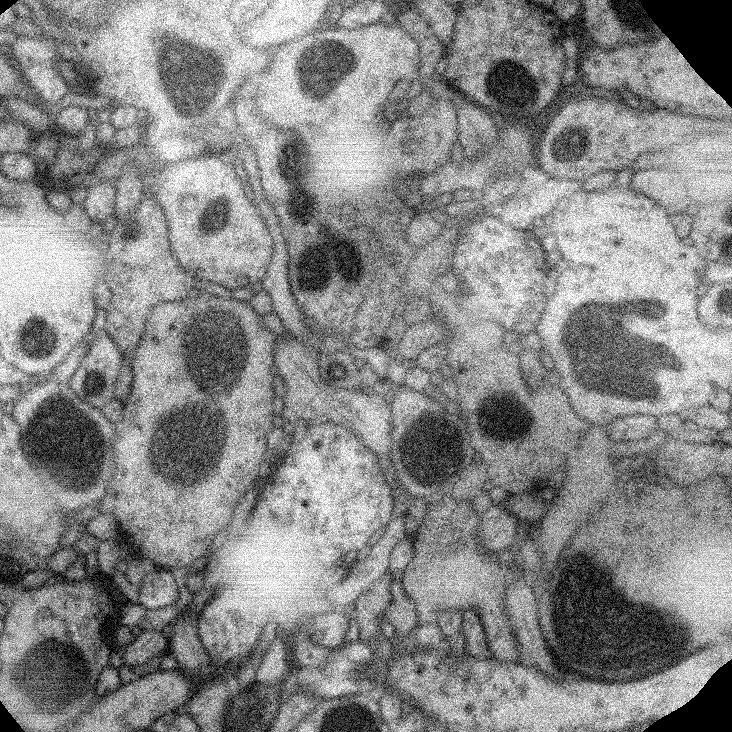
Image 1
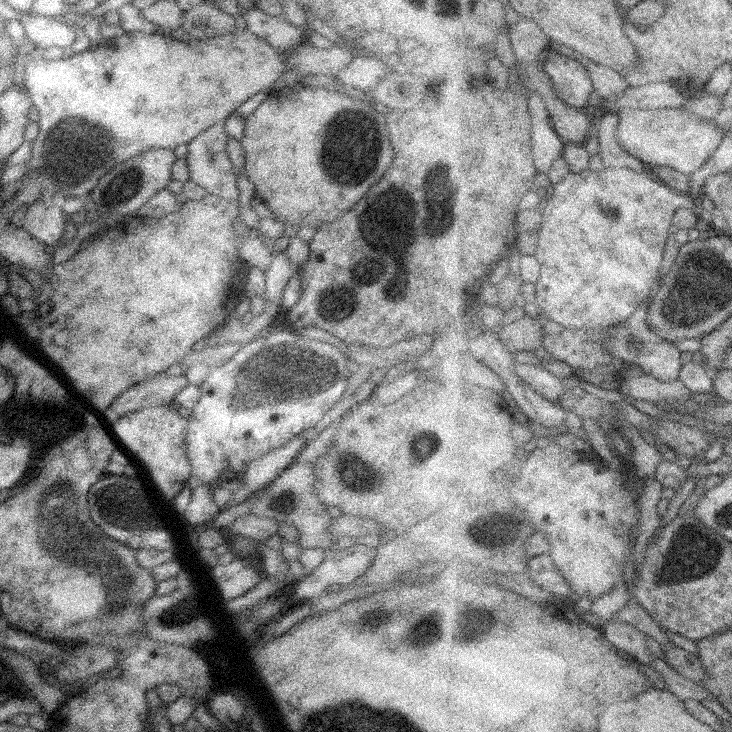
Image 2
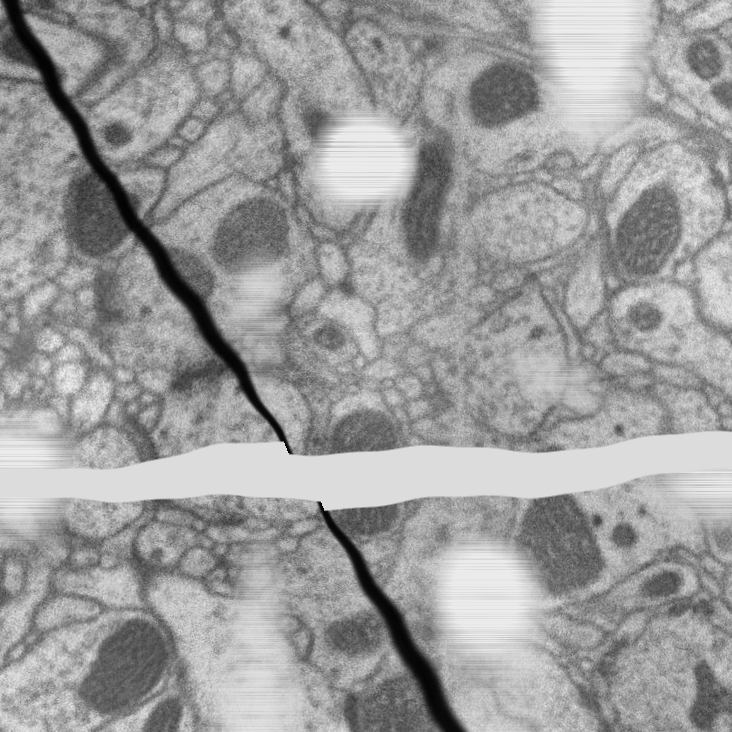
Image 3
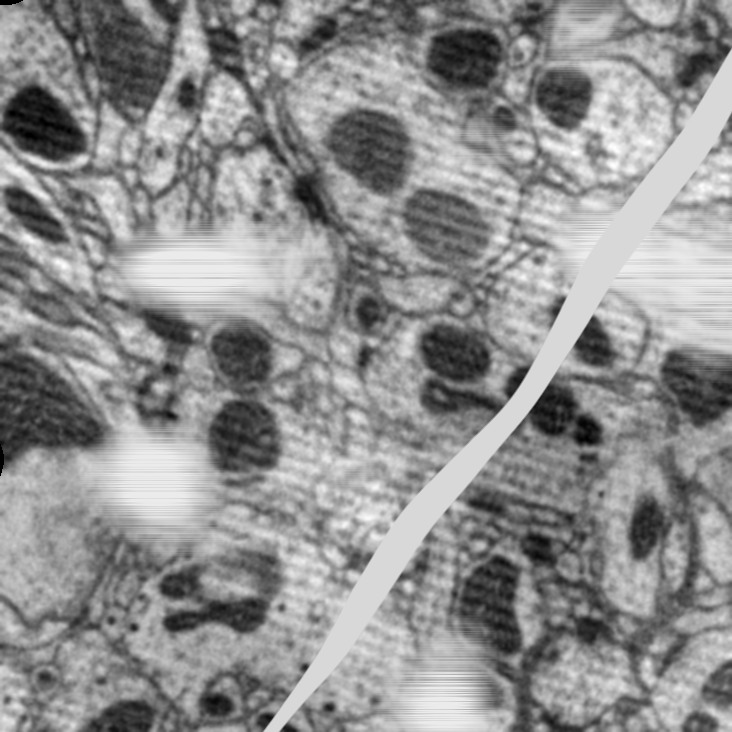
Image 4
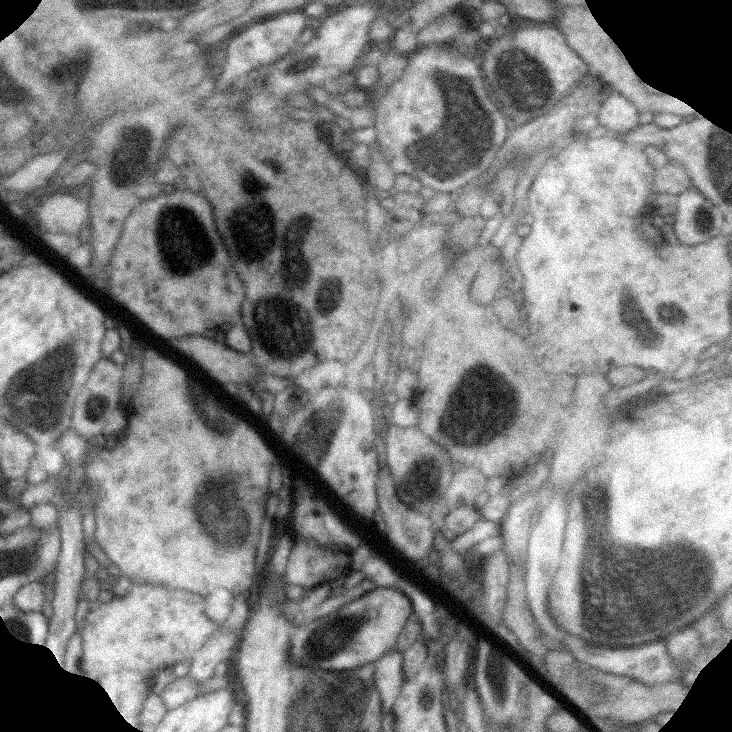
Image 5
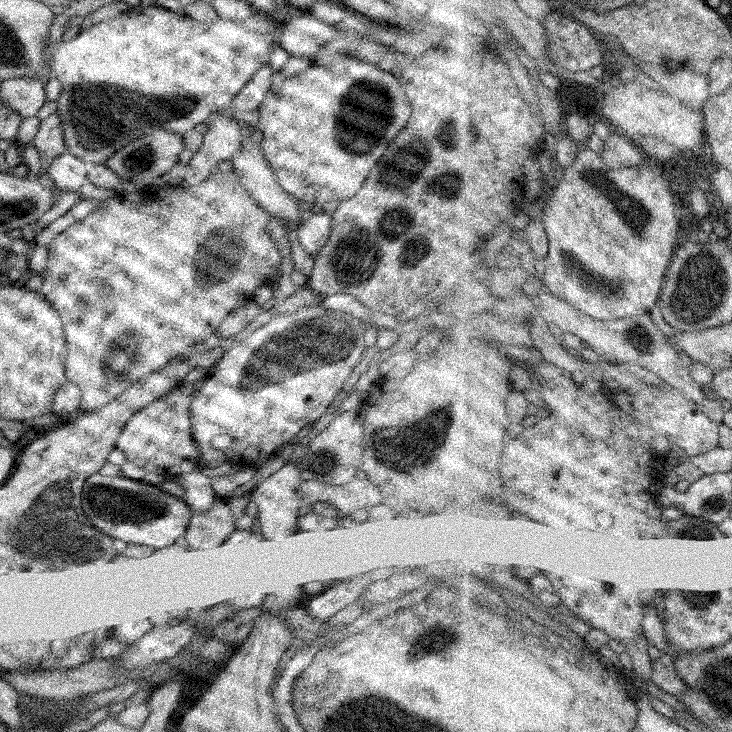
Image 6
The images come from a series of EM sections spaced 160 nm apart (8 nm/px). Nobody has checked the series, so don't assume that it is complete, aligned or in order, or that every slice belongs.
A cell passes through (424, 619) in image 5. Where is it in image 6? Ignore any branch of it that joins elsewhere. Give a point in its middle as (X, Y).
(198, 494)

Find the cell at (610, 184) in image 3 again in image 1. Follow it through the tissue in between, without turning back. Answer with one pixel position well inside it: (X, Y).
(443, 17)

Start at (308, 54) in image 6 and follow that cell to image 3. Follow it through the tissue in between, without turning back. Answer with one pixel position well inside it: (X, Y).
(247, 74)

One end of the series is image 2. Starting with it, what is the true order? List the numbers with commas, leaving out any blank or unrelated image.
2, 6, 5, 4, 1, 3

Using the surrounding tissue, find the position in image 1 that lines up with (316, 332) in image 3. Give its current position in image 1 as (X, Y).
(328, 374)

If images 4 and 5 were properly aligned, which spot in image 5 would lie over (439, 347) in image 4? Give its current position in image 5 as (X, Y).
(286, 326)

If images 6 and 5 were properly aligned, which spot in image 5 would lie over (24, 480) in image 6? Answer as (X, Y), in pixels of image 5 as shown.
(254, 692)

